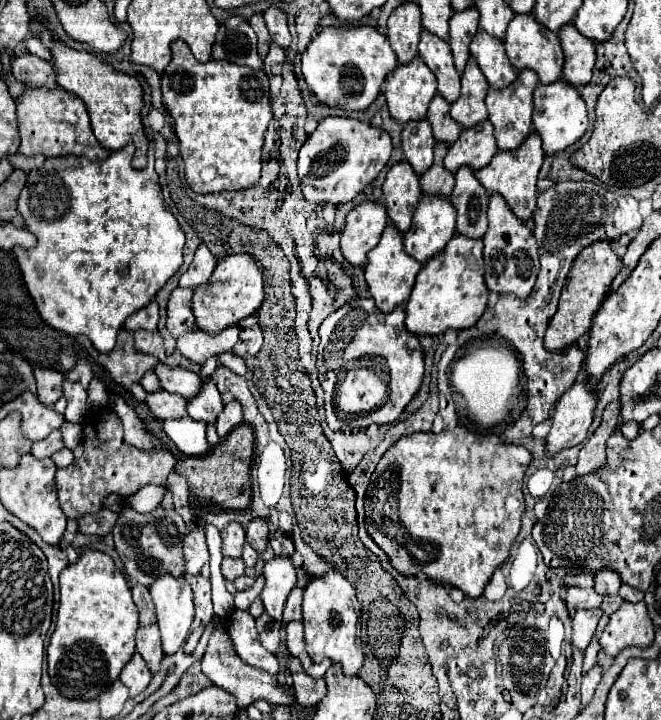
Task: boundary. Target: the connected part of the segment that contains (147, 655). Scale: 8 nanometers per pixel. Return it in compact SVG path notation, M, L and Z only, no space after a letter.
M156 624L152 626L140 626L136 632L136 652L146 660L148 668L156 672L160 668L160 662L164 658L162 642L160 642L160 630Z

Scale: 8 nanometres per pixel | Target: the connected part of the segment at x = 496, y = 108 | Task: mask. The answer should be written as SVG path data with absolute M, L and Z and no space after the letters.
M520 70L514 84L504 90L490 90L486 96L488 120L494 126L494 136L498 150L516 150L532 132L532 92L538 84L536 72Z

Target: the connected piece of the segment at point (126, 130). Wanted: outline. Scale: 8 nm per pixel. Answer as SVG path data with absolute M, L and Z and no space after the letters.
M46 30L46 38L48 38L48 46L52 50L52 56L54 56L56 82L60 84L60 88L70 90L72 94L76 94L84 100L84 104L88 108L88 114L90 114L92 132L94 132L96 140L108 150L116 150L116 148L122 148L128 142L132 142L136 146L136 152L134 152L134 158L132 158L132 168L142 170L146 166L148 138L144 134L142 116L140 116L142 88L140 88L138 80L128 76L128 74L122 74L122 72L114 70L98 54L66 48L48 30Z

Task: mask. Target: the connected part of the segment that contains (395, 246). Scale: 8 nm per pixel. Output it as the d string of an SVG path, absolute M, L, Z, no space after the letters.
M392 224L386 226L380 242L368 252L368 264L364 268L366 284L368 284L368 290L378 306L378 310L392 312L396 306L402 306L408 300L408 294L412 292L414 280L416 280L416 274L420 272L420 268L422 268L422 264L404 252L402 236L398 234L398 230Z

